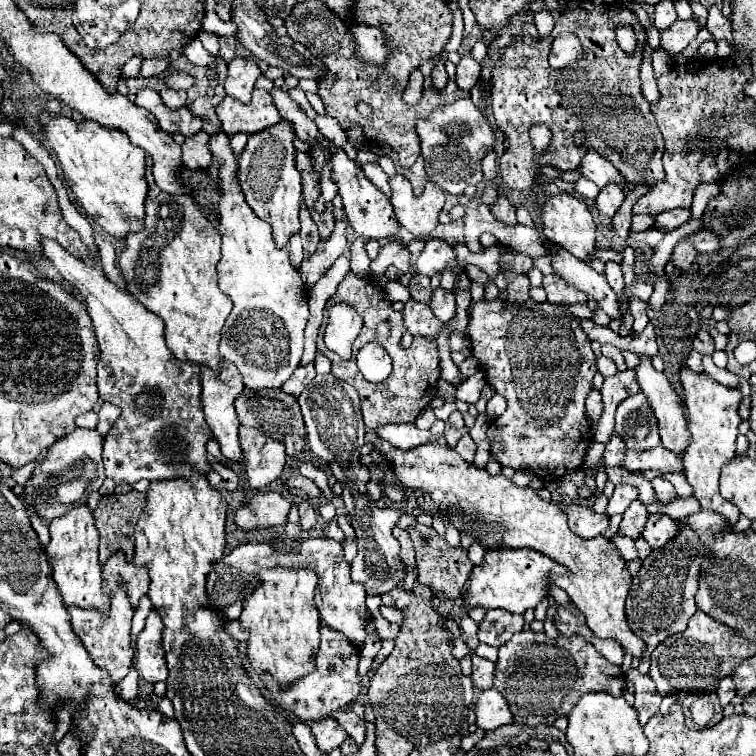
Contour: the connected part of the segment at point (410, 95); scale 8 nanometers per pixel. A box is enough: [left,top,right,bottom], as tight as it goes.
[404,69,424,105]

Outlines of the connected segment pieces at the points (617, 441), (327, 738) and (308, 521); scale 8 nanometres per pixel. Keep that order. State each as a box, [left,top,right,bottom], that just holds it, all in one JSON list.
[[604,433,626,467],[310,717,348,753],[298,501,318,531]]

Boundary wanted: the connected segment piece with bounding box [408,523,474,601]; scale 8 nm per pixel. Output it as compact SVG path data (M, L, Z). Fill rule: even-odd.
M420 523L410 525L408 531L410 531L410 539L414 543L414 549L416 549L416 569L418 569L420 585L428 585L428 589L432 591L432 597L440 599L440 601L462 597L462 589L468 581L468 573L474 567L474 563L466 555L466 549L464 547L450 547L442 535L438 535L432 527L426 527ZM420 535L430 535L430 541L424 543L420 539Z

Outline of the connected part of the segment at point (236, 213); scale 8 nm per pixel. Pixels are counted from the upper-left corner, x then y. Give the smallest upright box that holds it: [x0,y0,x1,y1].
[208,131,308,391]

